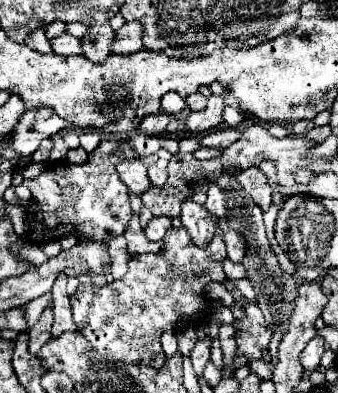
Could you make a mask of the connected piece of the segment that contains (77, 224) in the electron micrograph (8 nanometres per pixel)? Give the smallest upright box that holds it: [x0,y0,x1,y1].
[25,138,135,242]

